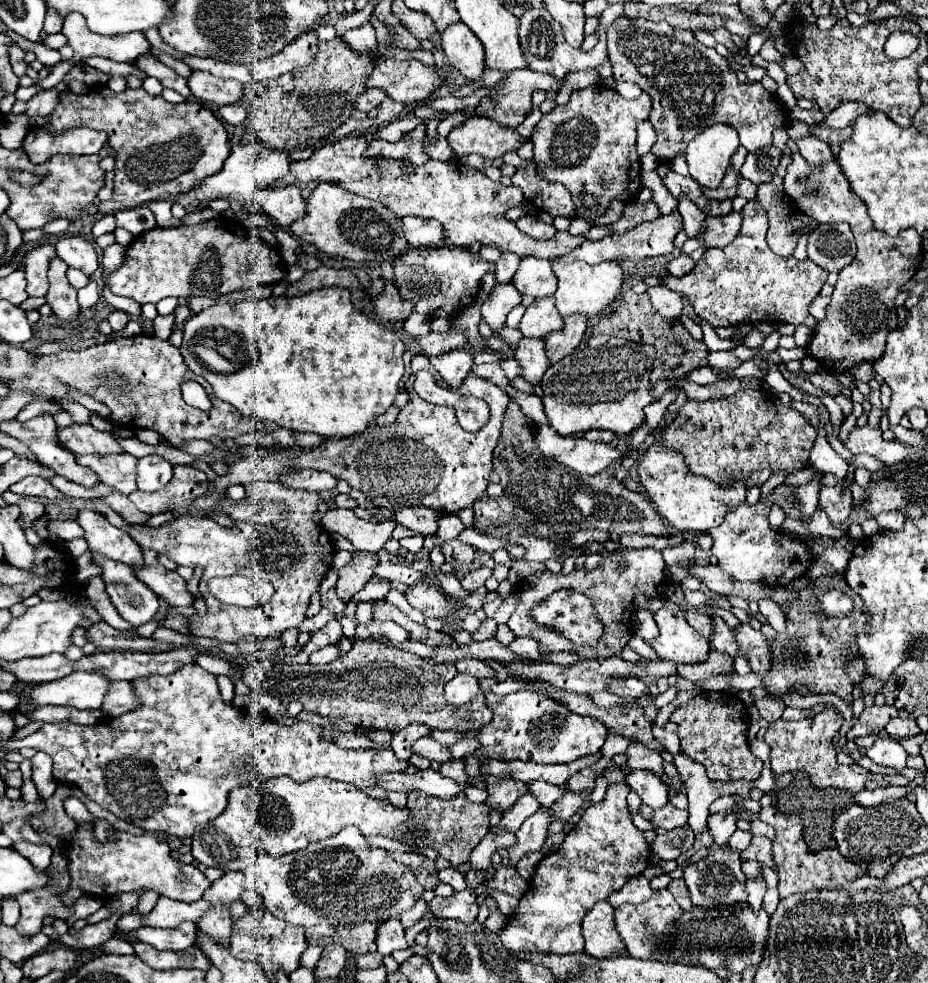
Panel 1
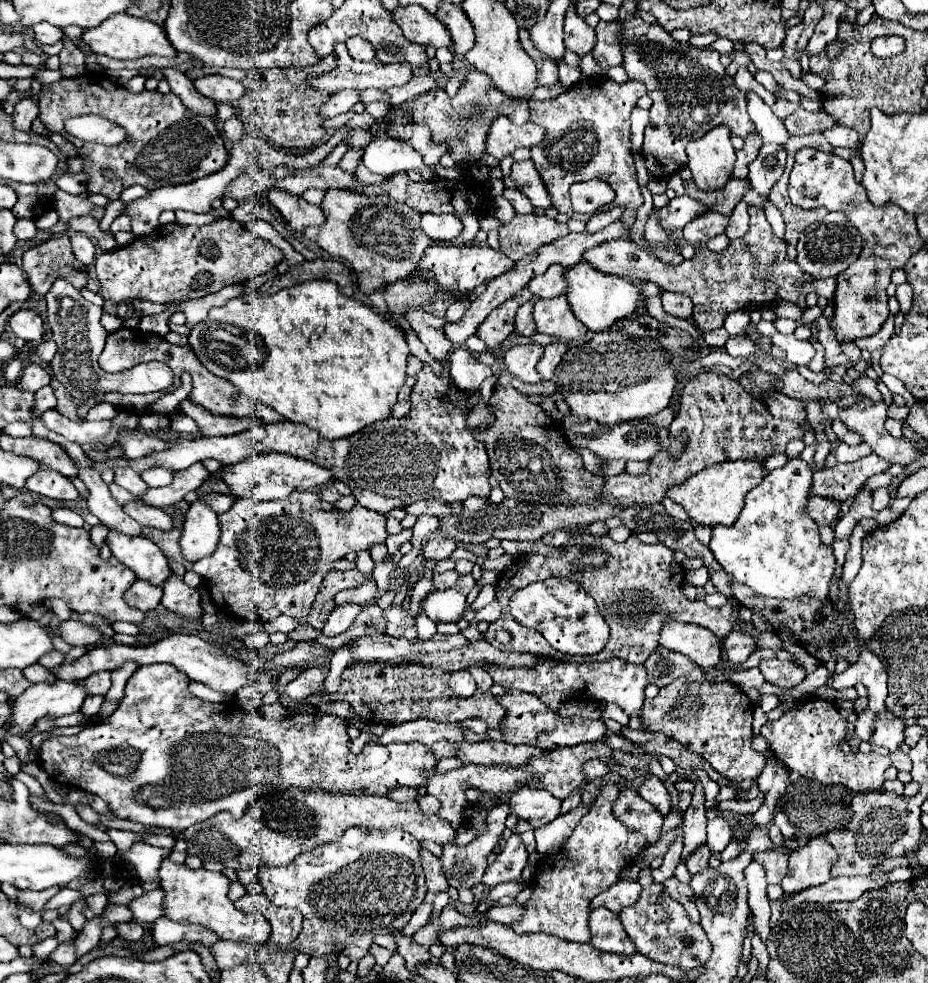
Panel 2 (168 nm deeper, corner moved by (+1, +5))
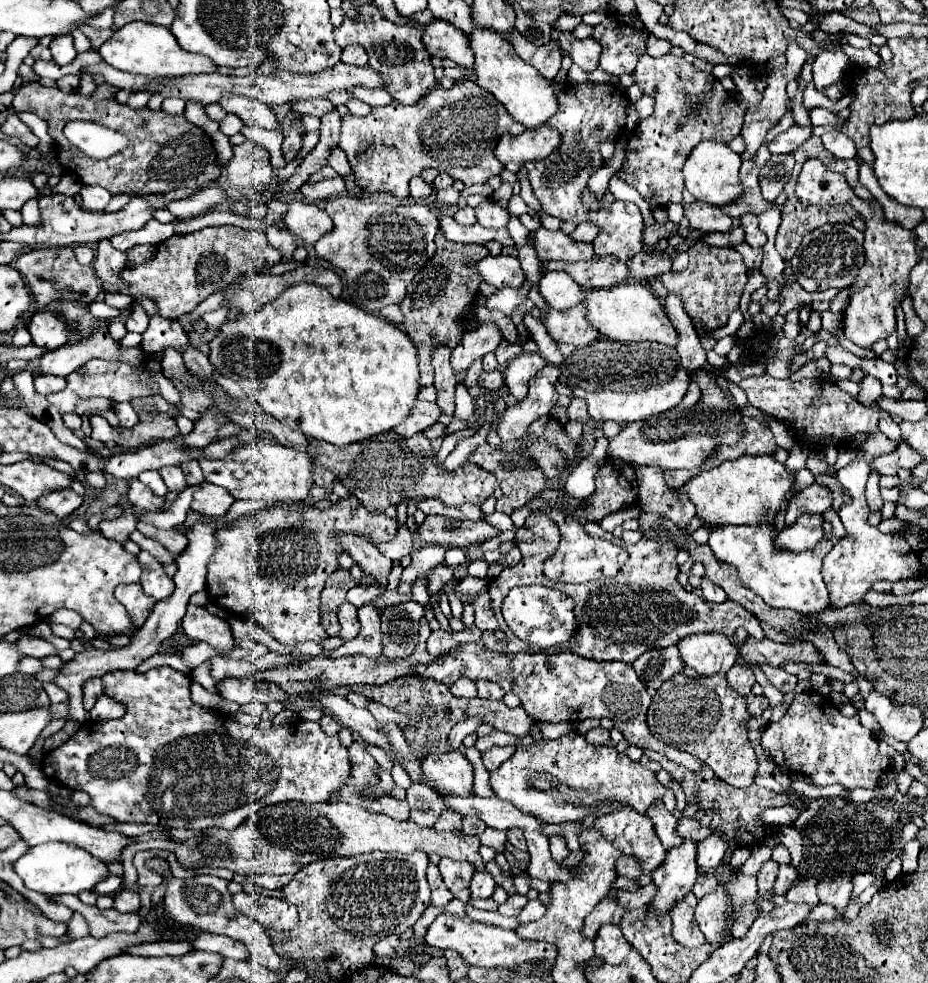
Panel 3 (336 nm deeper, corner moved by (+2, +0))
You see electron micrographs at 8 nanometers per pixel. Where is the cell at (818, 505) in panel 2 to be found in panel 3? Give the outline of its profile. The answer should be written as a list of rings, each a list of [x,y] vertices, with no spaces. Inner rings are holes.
[[[806,514],[796,520],[794,526],[784,528],[774,538],[776,550],[788,550],[788,552],[804,552],[816,546],[824,536],[822,530],[822,516],[820,514]]]

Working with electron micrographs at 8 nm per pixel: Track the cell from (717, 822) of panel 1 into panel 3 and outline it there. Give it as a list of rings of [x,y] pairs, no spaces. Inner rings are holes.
[[[716,832],[710,834],[706,840],[702,840],[698,844],[696,850],[696,860],[698,860],[698,868],[704,874],[710,874],[712,870],[716,870],[720,866],[720,862],[726,856],[726,840],[722,840],[722,836],[718,836]]]

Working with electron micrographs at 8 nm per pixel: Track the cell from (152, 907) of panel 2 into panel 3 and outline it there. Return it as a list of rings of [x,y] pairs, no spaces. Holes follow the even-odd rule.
[[[122,888],[120,892],[114,894],[114,906],[112,906],[114,910],[118,910],[118,912],[132,912],[132,910],[138,910],[138,906],[140,906],[138,892]]]

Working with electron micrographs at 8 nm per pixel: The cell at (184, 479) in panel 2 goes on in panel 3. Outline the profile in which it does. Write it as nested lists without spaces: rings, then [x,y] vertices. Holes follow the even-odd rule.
[[[166,466],[160,468],[160,476],[166,482],[166,486],[170,488],[170,492],[180,492],[186,488],[186,478],[184,472],[178,466]]]

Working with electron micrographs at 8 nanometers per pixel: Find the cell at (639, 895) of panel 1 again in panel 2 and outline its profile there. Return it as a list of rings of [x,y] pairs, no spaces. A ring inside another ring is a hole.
[[[619,879],[615,885],[611,885],[609,889],[605,889],[603,893],[599,893],[593,901],[591,907],[607,907],[613,913],[619,913],[623,907],[633,905],[639,899],[641,893],[641,885],[637,881],[629,881],[629,879]]]

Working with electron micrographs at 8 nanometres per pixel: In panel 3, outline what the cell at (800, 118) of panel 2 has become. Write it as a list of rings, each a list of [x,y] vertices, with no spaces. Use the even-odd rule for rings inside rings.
[[[802,126],[790,128],[788,132],[782,132],[772,140],[768,144],[768,150],[770,154],[792,154],[804,140],[810,138],[810,134],[812,134],[812,128],[802,128]]]

